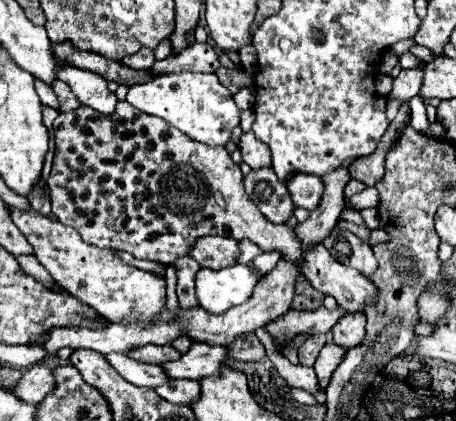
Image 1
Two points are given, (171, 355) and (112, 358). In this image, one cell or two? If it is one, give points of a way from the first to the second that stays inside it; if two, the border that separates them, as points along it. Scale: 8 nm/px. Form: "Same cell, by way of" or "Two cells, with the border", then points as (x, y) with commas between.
Two cells, with the border (126, 354), (128, 357), (131, 357), (136, 361), (143, 361), (144, 363), (159, 365)

